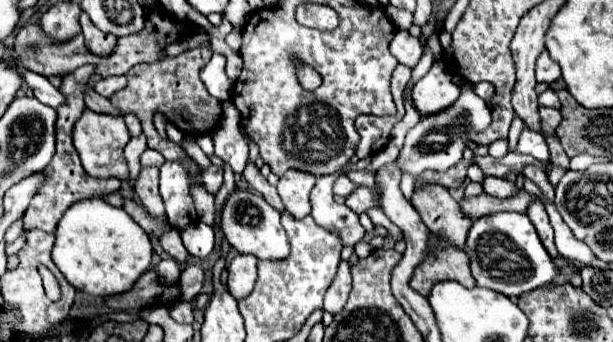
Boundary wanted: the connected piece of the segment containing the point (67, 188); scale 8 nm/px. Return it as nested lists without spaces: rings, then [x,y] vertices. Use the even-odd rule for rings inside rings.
[[[88,64],[80,67],[80,69],[76,69],[74,73],[70,73],[68,75],[70,85],[64,85],[64,79],[62,79],[60,91],[68,97],[68,103],[56,109],[58,111],[58,121],[56,121],[56,155],[50,161],[50,165],[44,169],[46,171],[46,183],[34,195],[34,199],[30,201],[30,207],[24,213],[24,233],[30,231],[30,229],[44,229],[48,233],[54,233],[60,217],[64,215],[64,211],[70,205],[74,205],[74,203],[78,203],[82,199],[104,197],[104,195],[116,193],[120,189],[120,181],[118,179],[94,179],[94,177],[90,177],[82,169],[80,157],[78,157],[78,153],[76,153],[76,149],[72,145],[72,129],[74,129],[74,123],[78,121],[78,117],[84,111],[84,87],[86,87],[90,75],[94,73],[92,69],[94,67]]]

